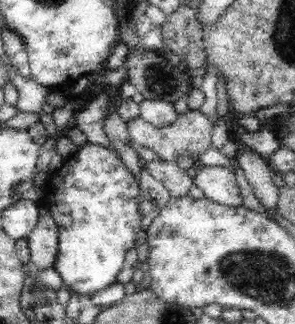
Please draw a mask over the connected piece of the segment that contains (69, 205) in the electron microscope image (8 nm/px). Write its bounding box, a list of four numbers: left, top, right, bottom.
[42,143,141,300]

